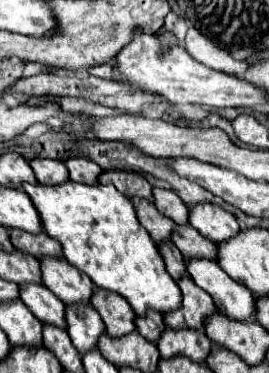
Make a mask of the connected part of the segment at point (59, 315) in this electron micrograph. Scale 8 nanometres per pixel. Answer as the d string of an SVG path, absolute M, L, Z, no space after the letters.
M20 284L20 300L40 320L64 328L64 304L44 284Z

